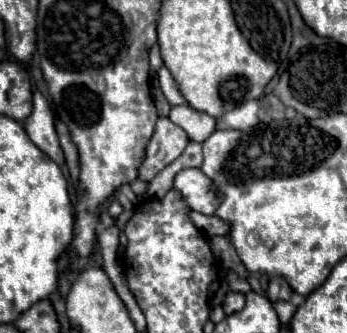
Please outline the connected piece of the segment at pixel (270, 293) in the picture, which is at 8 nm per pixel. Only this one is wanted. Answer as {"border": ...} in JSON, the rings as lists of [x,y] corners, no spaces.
{"border":[[[271,278],[269,280],[269,288],[267,288],[267,298],[271,302],[277,302],[277,300],[291,300],[291,288],[287,286],[287,282],[283,278]]]}

